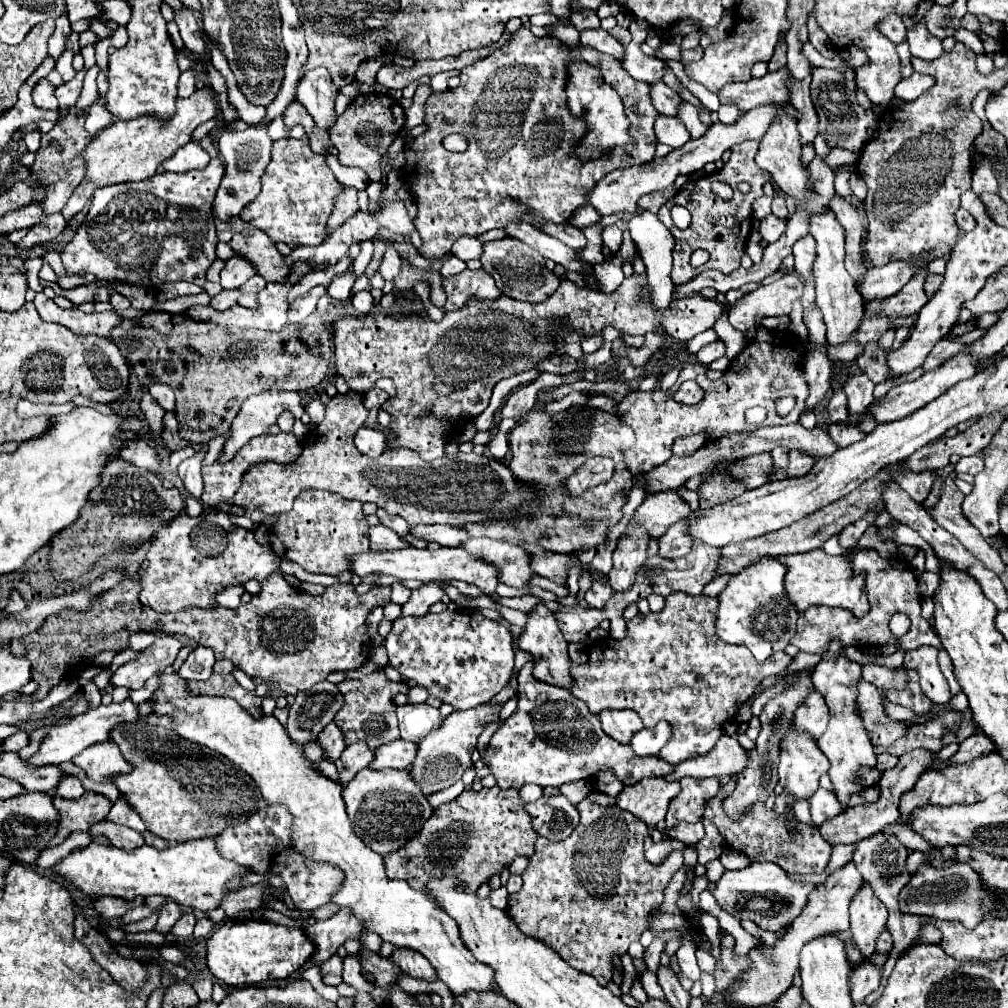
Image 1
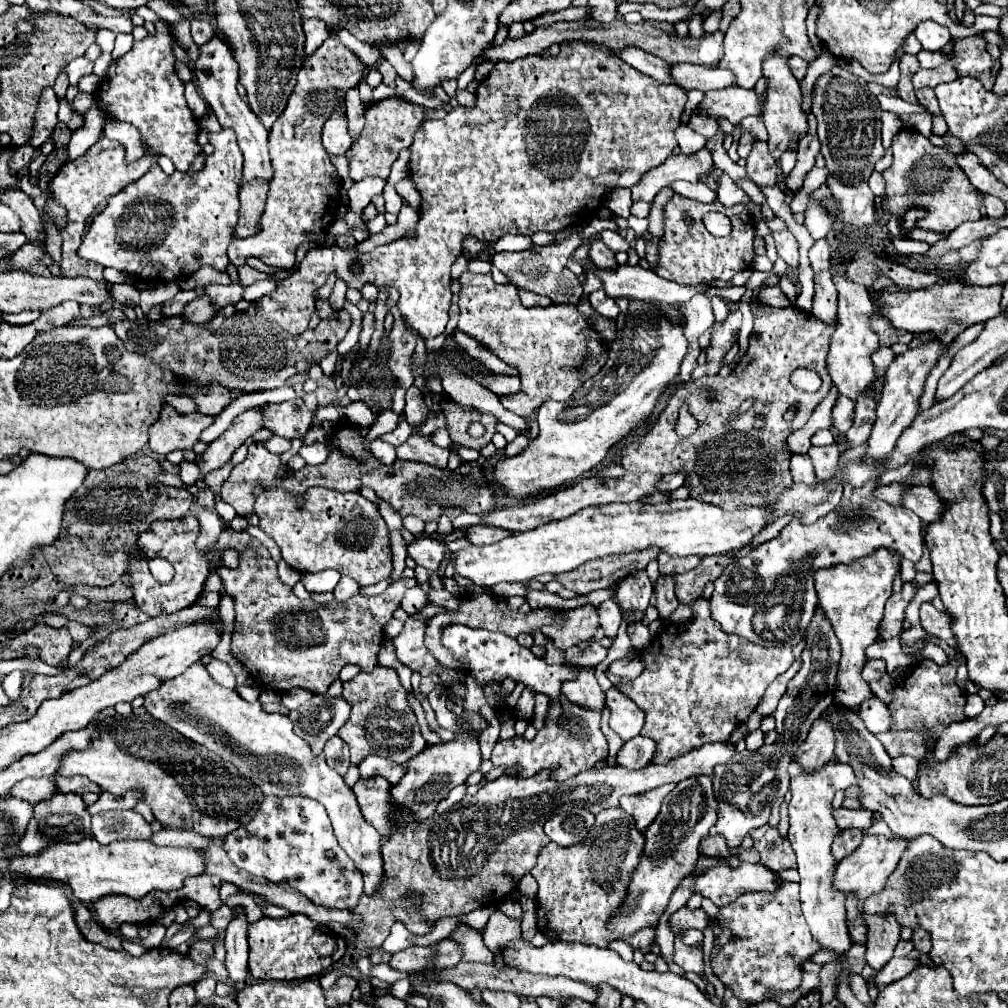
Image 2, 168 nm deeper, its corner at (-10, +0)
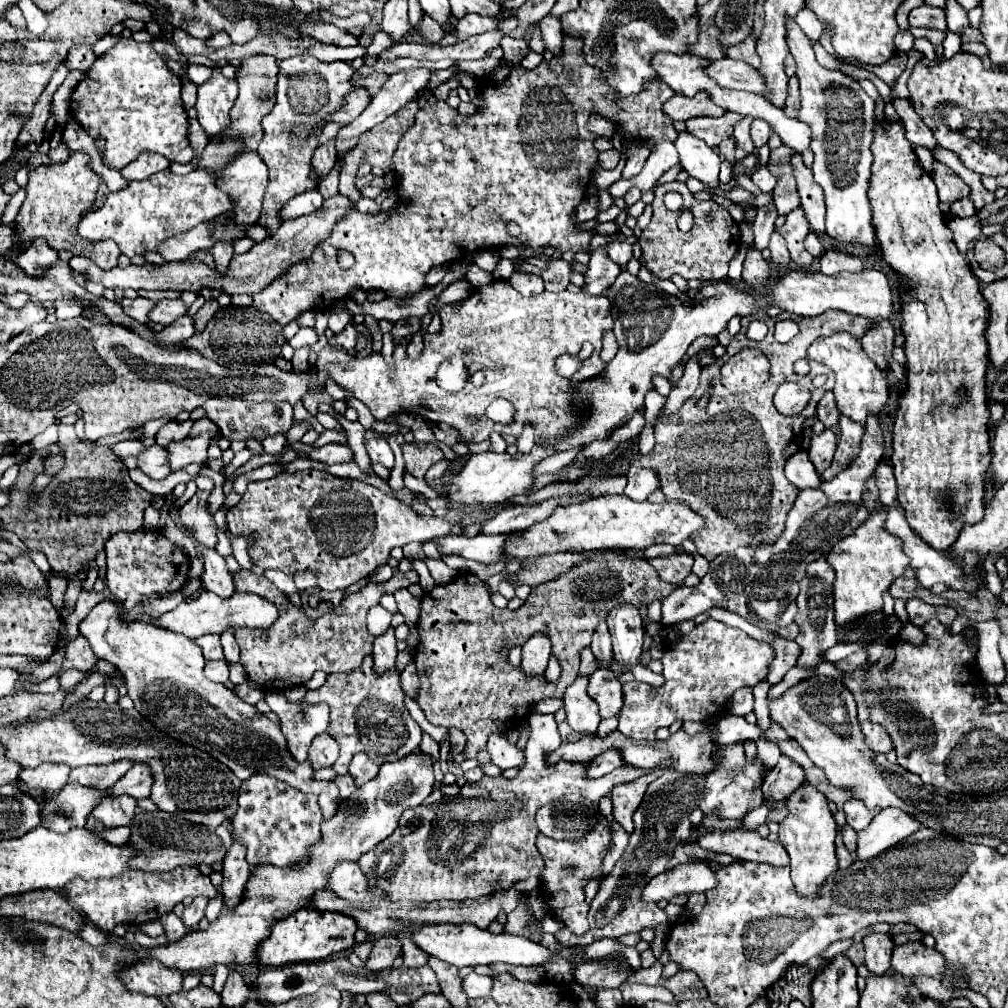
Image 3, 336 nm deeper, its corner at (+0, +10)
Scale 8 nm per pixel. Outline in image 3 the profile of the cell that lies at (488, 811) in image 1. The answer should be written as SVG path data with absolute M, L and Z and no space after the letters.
M534 712L528 718L530 724L530 738L526 744L526 758L528 764L522 766L522 770L514 778L482 778L480 782L474 784L464 784L462 792L454 800L442 800L438 804L428 806L416 806L410 808L402 814L398 828L378 844L376 850L360 858L360 868L366 872L370 878L372 888L380 888L386 892L388 900L466 900L466 898L478 898L484 894L490 894L494 890L504 890L514 886L520 880L526 880L530 876L540 876L542 872L542 856L536 848L536 836L538 836L538 826L534 822L534 814L540 806L572 792L580 792L582 796L590 800L598 800L604 796L608 790L612 790L616 784L630 782L638 776L644 774L640 768L628 768L620 766L618 770L598 778L598 780L588 780L584 776L586 764L572 764L572 762L558 762L556 766L544 766L544 754L560 746L560 734L558 734L558 724L554 720L554 714L540 714Z

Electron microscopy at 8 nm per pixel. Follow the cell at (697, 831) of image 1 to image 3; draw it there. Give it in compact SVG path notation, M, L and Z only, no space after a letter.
M708 830L698 836L698 844L710 852L730 854L736 860L766 862L772 866L788 866L786 848L776 840L770 842L750 830Z

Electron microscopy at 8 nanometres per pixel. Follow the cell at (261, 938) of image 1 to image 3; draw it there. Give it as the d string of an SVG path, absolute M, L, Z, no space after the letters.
M302 908L288 918L282 918L272 926L272 936L258 948L260 962L268 966L284 966L294 962L312 962L328 958L340 950L354 946L354 934L358 924L354 918L340 912L320 912L316 908Z

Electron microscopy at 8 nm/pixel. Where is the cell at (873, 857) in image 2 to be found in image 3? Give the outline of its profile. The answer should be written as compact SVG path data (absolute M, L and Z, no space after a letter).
M886 808L870 822L866 830L858 832L858 850L854 852L854 860L870 860L916 830L920 830L920 822L914 816L898 808Z

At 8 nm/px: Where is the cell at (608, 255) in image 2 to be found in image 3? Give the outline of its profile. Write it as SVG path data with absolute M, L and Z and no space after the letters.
M600 246L590 254L590 264L584 274L586 282L582 290L590 296L600 296L604 294L604 290L608 290L614 284L618 274L620 274L620 266L610 260L606 246Z

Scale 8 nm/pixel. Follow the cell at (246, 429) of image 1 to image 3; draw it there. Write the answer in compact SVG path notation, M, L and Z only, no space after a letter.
M208 418L196 420L192 430L182 442L170 442L166 446L168 452L168 466L172 472L186 468L188 464L204 464L206 462L206 450L214 438L218 438L218 428Z

